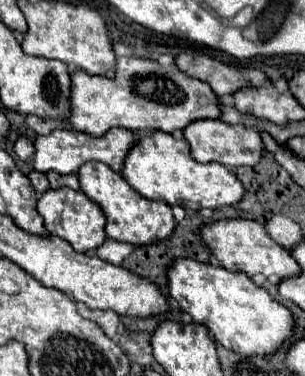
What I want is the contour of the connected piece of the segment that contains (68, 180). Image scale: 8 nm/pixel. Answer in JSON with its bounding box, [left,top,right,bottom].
[47,173,79,189]

